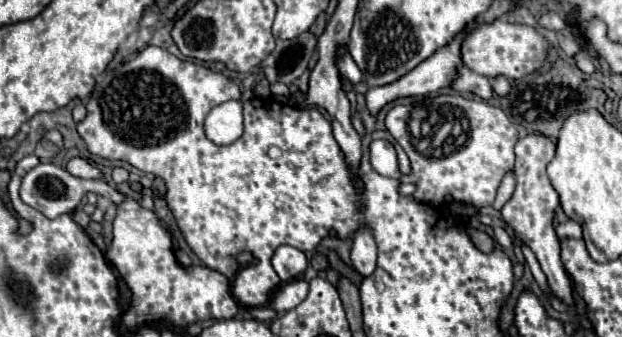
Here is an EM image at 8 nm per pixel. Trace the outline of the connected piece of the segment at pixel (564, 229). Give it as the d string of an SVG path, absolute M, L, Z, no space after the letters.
M568 219L566 223L562 223L562 225L558 225L558 227L556 227L556 235L558 235L560 239L562 239L562 237L580 239L580 237L582 237L582 227L580 227L576 221Z

